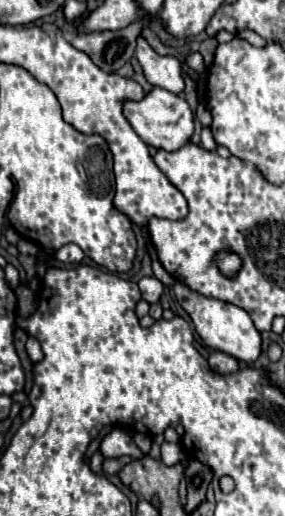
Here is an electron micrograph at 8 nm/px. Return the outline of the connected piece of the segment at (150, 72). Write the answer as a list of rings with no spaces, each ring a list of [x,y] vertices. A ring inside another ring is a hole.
[[[138,36],[136,58],[138,58],[138,62],[144,70],[144,76],[150,84],[160,86],[174,94],[180,94],[184,90],[180,62],[174,56],[166,56],[166,58],[158,56],[142,36]]]

